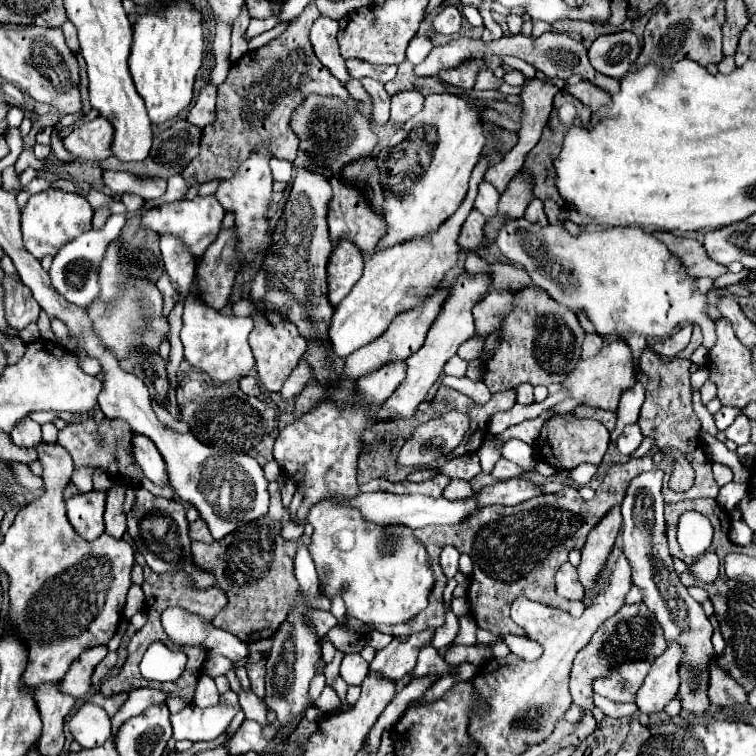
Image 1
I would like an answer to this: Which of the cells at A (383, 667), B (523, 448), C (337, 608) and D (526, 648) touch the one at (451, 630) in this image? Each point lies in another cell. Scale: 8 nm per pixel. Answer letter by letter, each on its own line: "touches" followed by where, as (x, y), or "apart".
A: touches (433, 636)
B: apart
C: apart
D: apart

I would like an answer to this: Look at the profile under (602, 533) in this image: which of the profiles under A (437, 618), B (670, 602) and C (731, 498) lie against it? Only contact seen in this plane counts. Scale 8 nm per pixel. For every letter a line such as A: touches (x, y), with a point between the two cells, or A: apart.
A: touches (597, 523)
B: touches (621, 514)
C: apart

